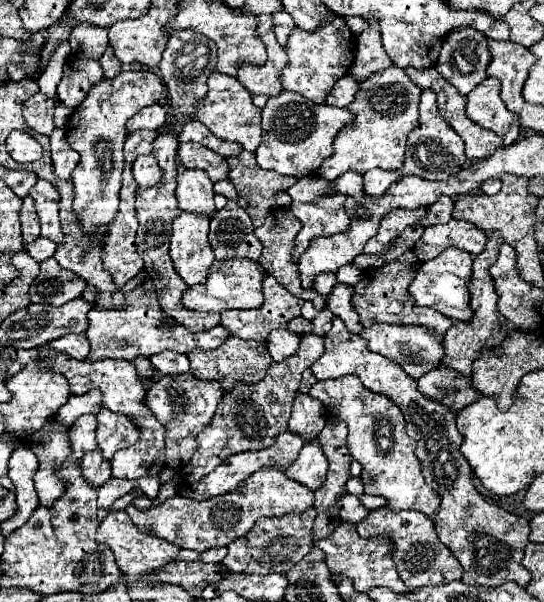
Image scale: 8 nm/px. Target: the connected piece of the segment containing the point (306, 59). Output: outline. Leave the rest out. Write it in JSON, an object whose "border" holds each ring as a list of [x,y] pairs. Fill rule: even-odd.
{"border":[[[335,16],[317,32],[303,32],[301,28],[295,28],[287,44],[287,56],[289,64],[281,76],[283,88],[297,92],[315,104],[325,104],[325,98],[331,92],[335,80],[339,80],[339,76],[345,76],[351,68],[351,60],[355,56],[355,38],[347,30],[345,20],[341,16]]]}

